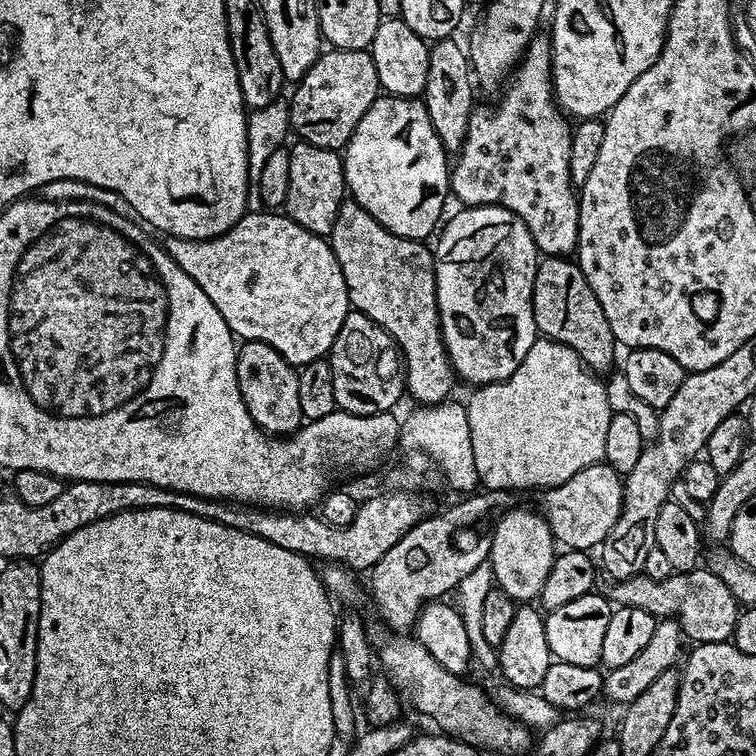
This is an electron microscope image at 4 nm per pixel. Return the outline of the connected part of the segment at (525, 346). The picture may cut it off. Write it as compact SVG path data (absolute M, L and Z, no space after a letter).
M467 206L459 209L439 229L440 241L434 244L436 257L436 301L440 315L440 333L452 363L453 373L471 386L497 384L508 380L522 358L530 354L530 346L538 339L534 310L532 309L532 287L536 277L538 249L526 222L510 210L494 206Z

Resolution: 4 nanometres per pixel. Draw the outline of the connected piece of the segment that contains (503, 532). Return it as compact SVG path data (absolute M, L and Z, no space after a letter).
M517 506L504 513L495 521L490 532L492 549L488 560L492 565L492 578L495 587L501 588L517 602L532 602L539 597L542 582L550 574L550 566L556 561L558 545L550 526L539 511Z

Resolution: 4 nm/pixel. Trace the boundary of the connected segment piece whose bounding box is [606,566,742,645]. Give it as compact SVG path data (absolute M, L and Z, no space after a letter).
M697 566L691 572L678 572L665 580L655 580L643 574L631 576L625 580L615 581L612 589L607 590L606 596L613 605L634 610L646 610L646 614L657 618L674 618L680 624L680 631L693 645L697 644L723 644L731 641L732 631L736 620L740 617L742 608L737 604L734 594L730 594L726 582L718 578L718 574L708 571L707 567Z

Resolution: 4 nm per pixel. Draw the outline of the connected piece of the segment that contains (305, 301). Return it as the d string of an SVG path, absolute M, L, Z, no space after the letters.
M265 210L246 212L230 230L214 239L164 236L162 243L170 258L198 282L237 339L266 342L295 368L325 359L331 353L350 305L346 278L342 278L344 268L338 266L338 258L325 237L314 235L285 213Z

